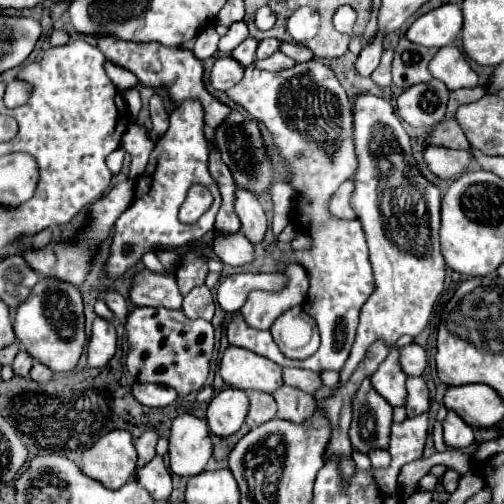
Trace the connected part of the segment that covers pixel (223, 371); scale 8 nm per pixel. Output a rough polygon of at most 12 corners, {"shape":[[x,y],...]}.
{"shape":[[227,346],[219,374],[241,390],[275,392],[281,366]]}

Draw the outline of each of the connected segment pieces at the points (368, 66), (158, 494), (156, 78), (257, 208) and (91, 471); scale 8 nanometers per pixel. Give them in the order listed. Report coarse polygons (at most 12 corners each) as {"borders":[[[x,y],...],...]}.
{"borders":[[[383,36],[363,46],[355,70],[371,76],[383,52]],[[155,454],[137,470],[137,480],[155,502],[171,490],[171,474]],[[99,38],[105,58],[139,86],[197,98],[205,138],[231,112],[203,86],[203,64],[185,48]],[[237,188],[235,212],[243,234],[259,244],[267,230],[255,194]],[[105,434],[85,450],[81,470],[121,488],[137,468],[133,436]]]}

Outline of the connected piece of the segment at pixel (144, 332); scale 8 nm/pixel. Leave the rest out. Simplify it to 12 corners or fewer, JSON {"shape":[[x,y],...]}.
{"shape":[[137,306],[123,320],[137,382],[205,386],[213,324]]}

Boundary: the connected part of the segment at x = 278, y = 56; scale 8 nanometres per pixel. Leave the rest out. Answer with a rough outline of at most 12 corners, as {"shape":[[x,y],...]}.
{"shape":[[283,52],[256,60],[258,69],[279,72],[295,66],[295,60]]}

